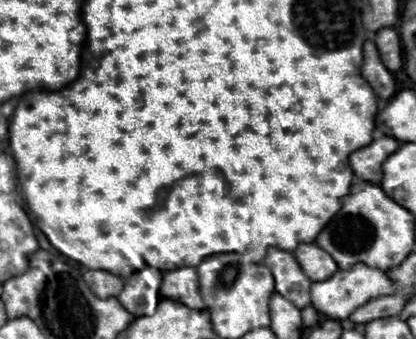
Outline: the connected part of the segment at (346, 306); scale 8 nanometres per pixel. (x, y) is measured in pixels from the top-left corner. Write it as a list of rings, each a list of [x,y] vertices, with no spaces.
[[[356,263],[356,267],[344,271],[336,271],[336,275],[332,275],[326,281],[320,283],[312,283],[312,305],[326,315],[328,319],[336,319],[336,321],[344,321],[348,319],[348,315],[360,307],[360,303],[368,303],[368,299],[378,299],[380,295],[396,295],[396,283],[392,283],[392,279],[388,279],[386,271],[376,271],[376,267],[368,267],[364,263]]]

